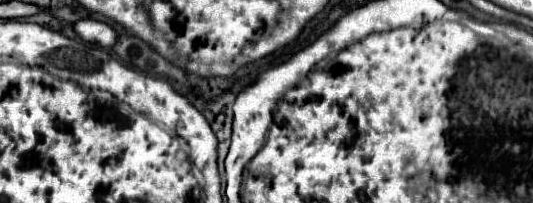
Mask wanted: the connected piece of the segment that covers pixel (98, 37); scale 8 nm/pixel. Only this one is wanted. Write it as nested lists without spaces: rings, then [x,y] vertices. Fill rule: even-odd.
[[[79,20],[75,26],[73,26],[75,34],[85,40],[85,42],[93,42],[97,46],[113,46],[115,40],[117,40],[117,34],[111,26],[103,24],[103,22],[97,22],[97,20]]]

